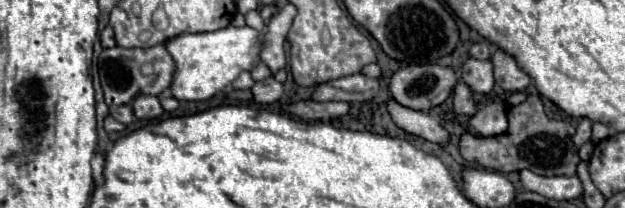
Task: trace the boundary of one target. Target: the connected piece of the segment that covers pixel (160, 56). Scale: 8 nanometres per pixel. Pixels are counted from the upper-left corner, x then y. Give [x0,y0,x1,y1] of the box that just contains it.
[98,45,174,107]

